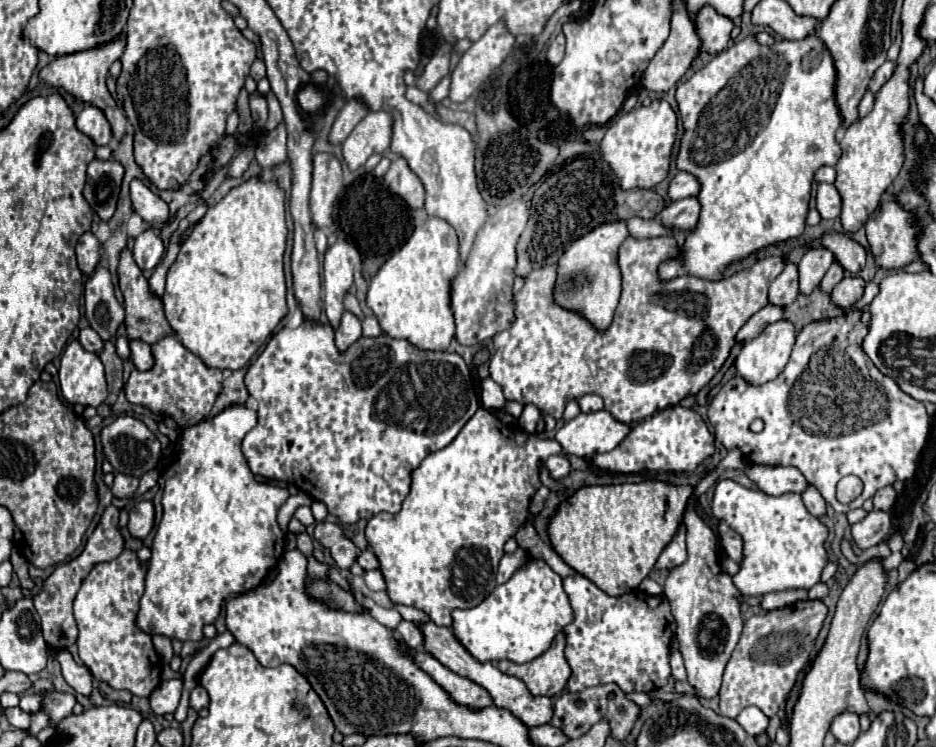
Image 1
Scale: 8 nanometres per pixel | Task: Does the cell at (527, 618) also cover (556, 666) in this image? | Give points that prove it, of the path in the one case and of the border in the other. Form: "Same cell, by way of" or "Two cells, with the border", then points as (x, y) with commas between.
Two cells, with the border (495, 663), (500, 662), (500, 660), (510, 660), (511, 663), (527, 664), (540, 656), (540, 654), (546, 652), (552, 645), (554, 638), (563, 631)

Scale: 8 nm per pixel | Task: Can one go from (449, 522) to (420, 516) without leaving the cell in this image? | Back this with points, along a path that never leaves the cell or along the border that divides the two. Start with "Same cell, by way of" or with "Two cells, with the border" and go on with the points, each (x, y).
Same cell, by way of (435, 520)

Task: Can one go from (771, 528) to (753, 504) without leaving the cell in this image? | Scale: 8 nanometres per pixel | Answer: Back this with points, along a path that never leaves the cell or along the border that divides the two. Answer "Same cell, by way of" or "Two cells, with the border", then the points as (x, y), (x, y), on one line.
Same cell, by way of (766, 516)

